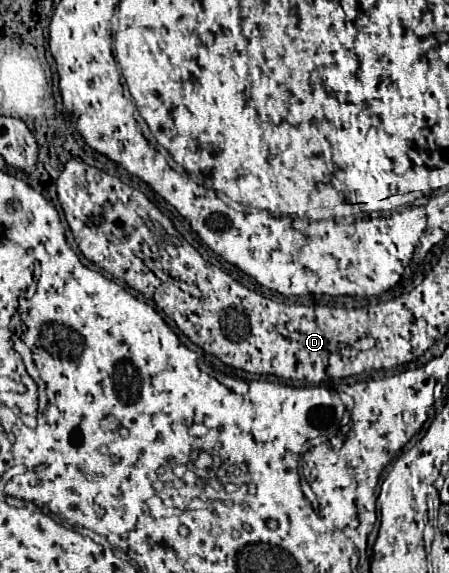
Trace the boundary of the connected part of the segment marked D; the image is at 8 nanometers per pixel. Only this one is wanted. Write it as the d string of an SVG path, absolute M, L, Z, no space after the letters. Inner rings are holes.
M68 161L66 167L64 167L64 171L60 173L60 177L58 177L56 181L56 191L58 203L60 203L60 207L64 209L64 217L66 217L68 225L70 225L70 231L72 231L74 241L78 243L82 255L84 255L88 261L92 261L96 267L100 267L102 271L108 271L112 277L124 281L124 283L126 283L128 287L132 287L134 291L138 291L138 293L142 293L146 299L154 301L156 307L162 309L162 311L176 323L176 327L178 327L194 345L198 345L198 347L204 349L206 353L218 357L224 365L232 365L234 369L242 369L242 371L248 371L248 373L276 375L276 377L282 377L282 379L298 379L298 381L308 381L308 383L320 383L320 381L324 381L324 377L350 377L350 375L360 375L360 373L372 371L372 369L384 369L384 303L368 305L368 307L360 307L360 309L336 309L336 307L326 307L326 305L308 305L308 307L306 307L306 305L292 305L292 307L288 307L288 305L284 305L284 303L270 301L270 299L266 299L264 295L258 295L258 293L254 293L254 291L248 291L244 285L240 285L238 281L234 281L228 273L224 273L222 269L218 269L218 267L214 267L212 263L204 261L202 255L174 229L172 221L170 221L168 217L164 217L164 215L146 199L144 193L140 193L138 189L132 189L132 187L124 185L118 177L112 177L112 175L108 175L108 173L96 169L96 167L90 167L90 165L86 165L86 163ZM136 207L142 207L142 209L150 211L150 219L152 219L156 225L154 225L154 227L148 225L148 223L136 213ZM168 245L176 247L176 251L178 251L176 257L170 257L170 255L168 255L168 251L166 251Z

